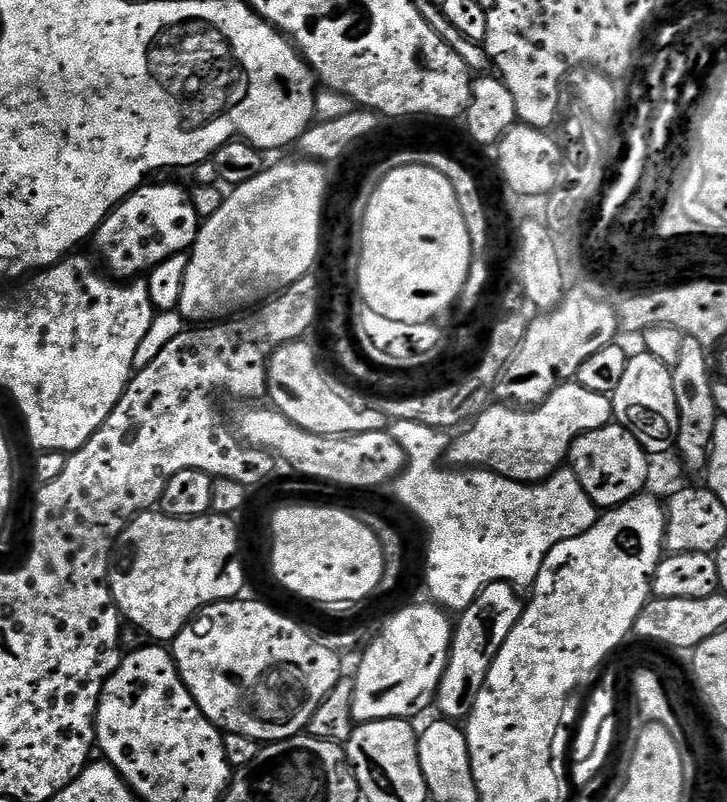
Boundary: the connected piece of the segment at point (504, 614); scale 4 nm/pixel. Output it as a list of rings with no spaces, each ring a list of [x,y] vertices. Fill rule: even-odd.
[[[490,582],[476,595],[474,602],[459,613],[452,633],[452,649],[448,655],[448,665],[442,674],[442,682],[436,691],[434,708],[443,719],[453,722],[463,721],[474,706],[474,698],[478,698],[478,690],[486,682],[486,674],[490,674],[490,666],[510,630],[520,620],[524,612],[521,593],[506,582]]]

